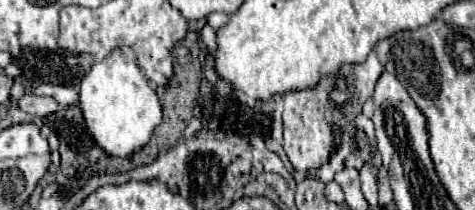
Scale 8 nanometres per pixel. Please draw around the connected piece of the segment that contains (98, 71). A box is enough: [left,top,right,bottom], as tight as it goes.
[79,47,161,157]

